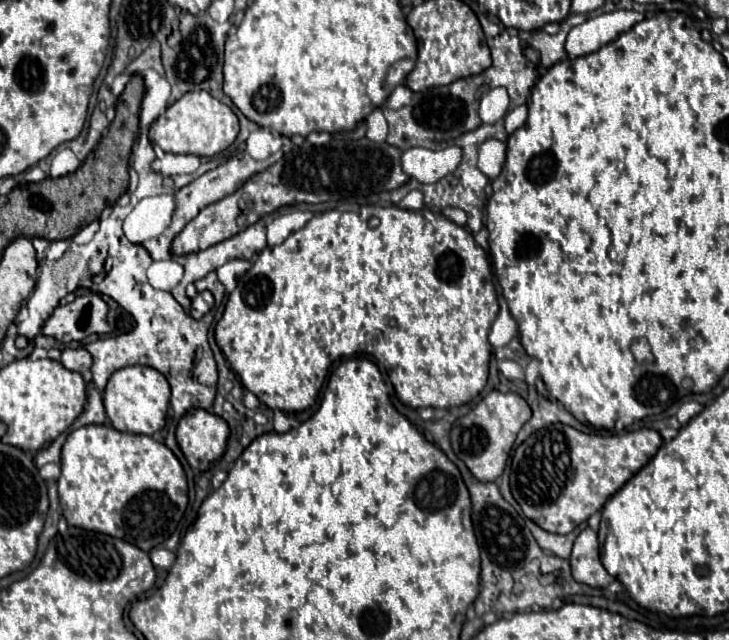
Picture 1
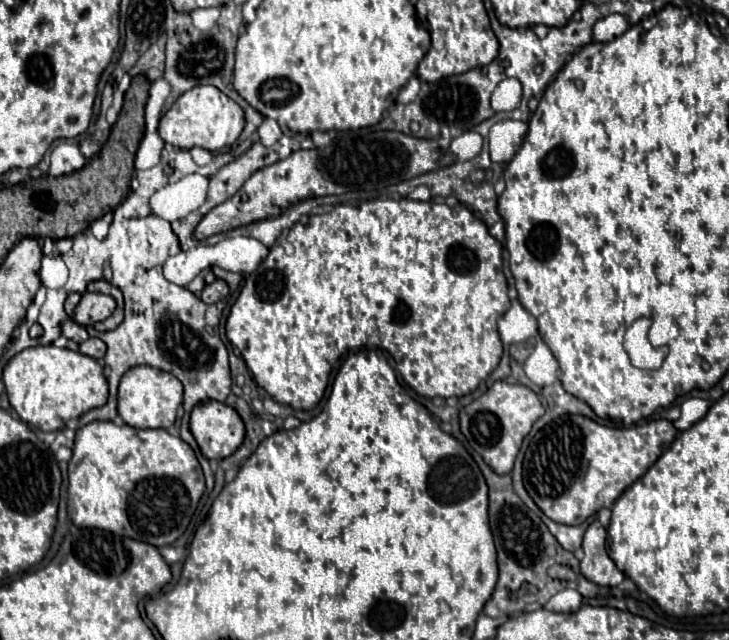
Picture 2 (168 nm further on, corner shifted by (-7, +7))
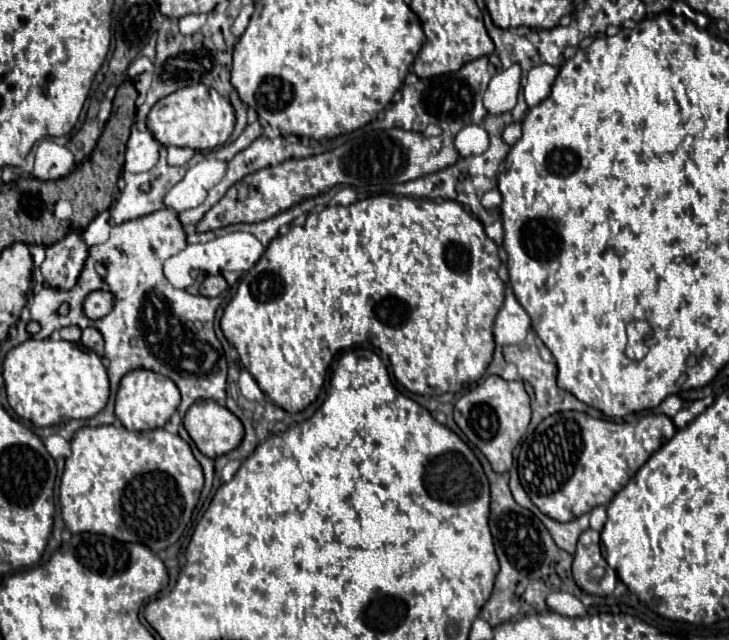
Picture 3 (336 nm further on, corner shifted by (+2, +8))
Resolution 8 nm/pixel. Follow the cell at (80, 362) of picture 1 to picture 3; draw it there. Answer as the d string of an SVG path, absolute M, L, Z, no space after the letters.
M87 327L87 329L83 329L81 343L83 343L87 349L95 351L97 355L103 355L103 335L101 335L95 327Z

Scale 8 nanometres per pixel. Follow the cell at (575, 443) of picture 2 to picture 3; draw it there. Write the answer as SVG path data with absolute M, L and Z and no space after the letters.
M579 411L555 413L543 419L533 431L533 435L527 437L521 445L521 453L517 461L521 485L541 513L549 515L555 521L573 521L599 505L607 505L615 497L615 493L629 483L629 479L639 471L639 467L675 433L677 427L673 425L671 417L657 413L649 413L641 417L635 425L627 421L615 423L615 421L595 419Z

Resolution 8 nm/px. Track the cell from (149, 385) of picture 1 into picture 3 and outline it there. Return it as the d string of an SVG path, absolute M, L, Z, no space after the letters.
M135 369L121 379L119 393L115 399L115 415L129 431L149 431L165 427L165 423L177 411L179 403L181 403L179 389L169 377L147 369Z

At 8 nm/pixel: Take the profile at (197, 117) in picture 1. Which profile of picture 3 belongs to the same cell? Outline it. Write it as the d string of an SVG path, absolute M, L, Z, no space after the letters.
M191 85L179 89L177 93L171 93L169 97L163 97L153 105L153 109L147 115L147 129L161 145L189 147L195 151L207 151L223 145L229 139L233 125L235 113L229 101L215 89L209 89L205 85Z

